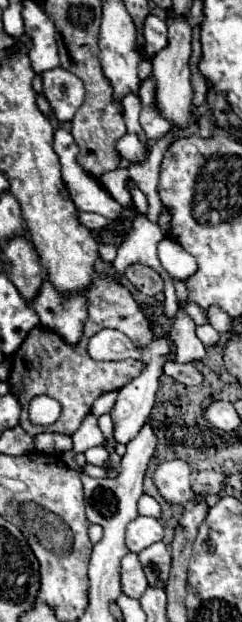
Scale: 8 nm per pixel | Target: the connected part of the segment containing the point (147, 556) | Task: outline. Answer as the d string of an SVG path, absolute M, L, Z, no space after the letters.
M158 541L138 553L150 587L166 587L170 577L170 551L166 543Z

